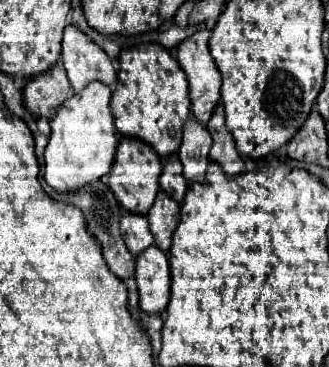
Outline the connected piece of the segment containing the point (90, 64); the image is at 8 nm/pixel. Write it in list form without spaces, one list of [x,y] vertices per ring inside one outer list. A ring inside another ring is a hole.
[[[75,25],[65,27],[61,59],[67,69],[73,93],[79,93],[91,81],[101,81],[105,85],[115,83],[117,71],[107,53]]]

